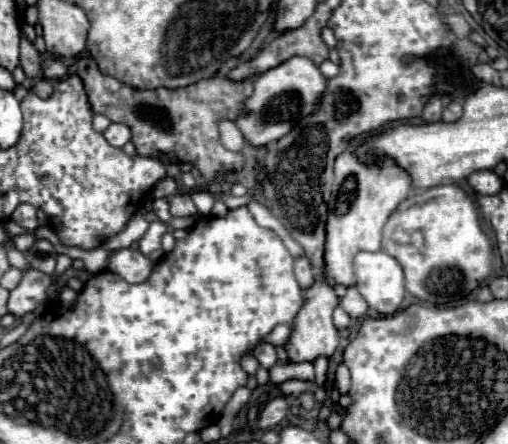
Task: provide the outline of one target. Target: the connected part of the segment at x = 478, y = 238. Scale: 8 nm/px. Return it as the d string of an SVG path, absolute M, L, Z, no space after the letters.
M436 185L430 189L418 189L404 199L384 225L382 249L396 257L404 269L404 283L410 295L434 305L458 305L462 303L492 269L492 247L486 233L480 227L476 207L464 189L458 185Z

